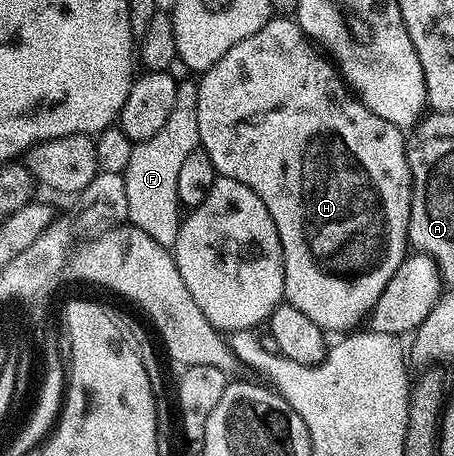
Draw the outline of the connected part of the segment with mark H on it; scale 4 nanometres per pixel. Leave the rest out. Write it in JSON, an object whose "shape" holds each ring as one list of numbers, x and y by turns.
{"shape":[[271,18,264,27,256,30,252,38,244,38,244,42,236,42,216,66,201,73,198,85,198,101,196,102,196,118,200,121,201,151,212,158,215,173,228,178,236,178,236,182,244,182,260,202,272,214,272,222,276,222,276,234,280,234,280,246,284,258,284,286,286,287,285,303,296,306,296,310,308,314,316,326,320,326,327,333,346,334,357,329,358,324,367,319,374,303,380,298,384,286,396,274,400,262,408,255,408,222,410,221,410,167,406,158,407,137,403,129,384,122,376,114,365,108,362,101,348,94,337,67,315,45,310,37,302,33,297,19,278,20]]}

